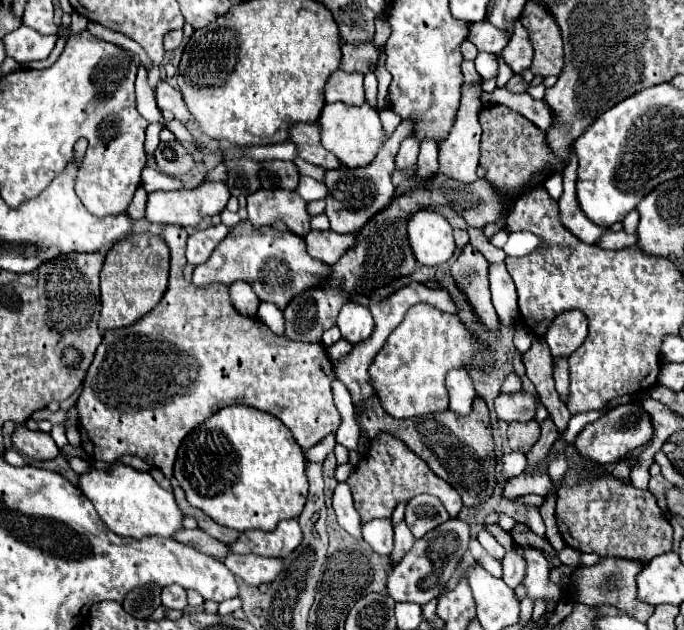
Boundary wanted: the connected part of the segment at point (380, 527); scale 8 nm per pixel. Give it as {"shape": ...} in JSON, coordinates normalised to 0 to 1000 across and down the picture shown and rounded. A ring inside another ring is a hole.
{"shape":[[[551,824],[531,833],[531,856],[554,881],[569,881],[575,875],[575,833],[569,824]]]}

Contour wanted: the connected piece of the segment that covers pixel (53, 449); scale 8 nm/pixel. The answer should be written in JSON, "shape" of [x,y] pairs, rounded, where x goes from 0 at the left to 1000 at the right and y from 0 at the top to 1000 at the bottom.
{"shape":[[[37,675],[22,678],[16,687],[19,713],[42,729],[80,729],[86,722],[86,710],[80,706],[77,694],[63,684],[45,684]]]}

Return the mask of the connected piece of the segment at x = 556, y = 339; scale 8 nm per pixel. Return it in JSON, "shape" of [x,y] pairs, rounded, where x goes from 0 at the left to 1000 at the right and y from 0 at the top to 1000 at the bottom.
{"shape":[[[846,494],[820,497],[800,522],[797,541],[808,567],[832,567],[858,535],[858,506]]]}

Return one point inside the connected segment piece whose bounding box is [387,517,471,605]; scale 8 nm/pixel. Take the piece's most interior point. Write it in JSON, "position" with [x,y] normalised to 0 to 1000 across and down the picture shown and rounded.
{"position":[615,913]}

